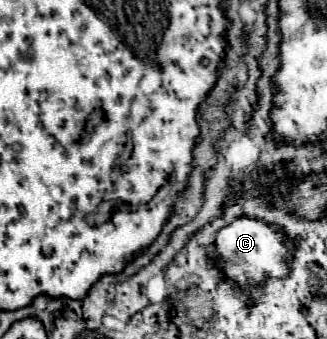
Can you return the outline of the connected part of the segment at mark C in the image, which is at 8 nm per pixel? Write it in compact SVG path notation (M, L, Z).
M237 219L229 227L217 233L217 251L221 255L221 267L227 271L229 277L239 281L241 285L249 287L263 277L283 277L287 275L285 257L289 255L289 247L285 245L285 235L277 227L269 227L261 221L253 219Z

